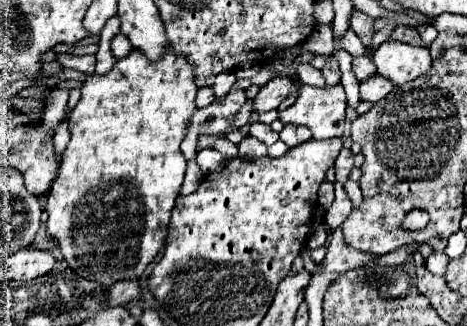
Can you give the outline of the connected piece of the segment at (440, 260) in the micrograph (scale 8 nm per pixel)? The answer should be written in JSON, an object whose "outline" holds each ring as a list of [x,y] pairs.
{"outline":[[[432,253],[428,259],[426,259],[426,269],[434,275],[440,275],[444,277],[446,275],[446,267],[448,267],[448,257],[444,253]]]}

